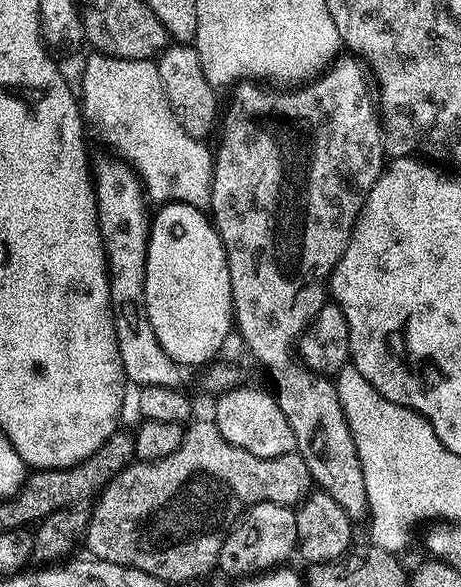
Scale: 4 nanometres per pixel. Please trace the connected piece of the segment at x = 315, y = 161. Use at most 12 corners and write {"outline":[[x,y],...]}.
{"outline":[[367,67],[239,81],[208,214],[313,485],[368,488],[298,347],[388,162]]}

